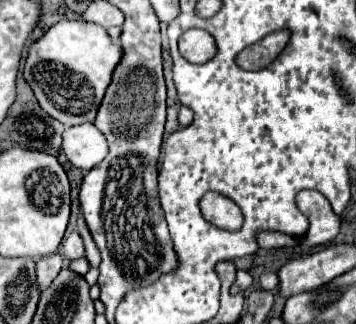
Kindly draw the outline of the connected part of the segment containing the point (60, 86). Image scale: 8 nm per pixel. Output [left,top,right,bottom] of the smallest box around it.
[23,20,123,126]

